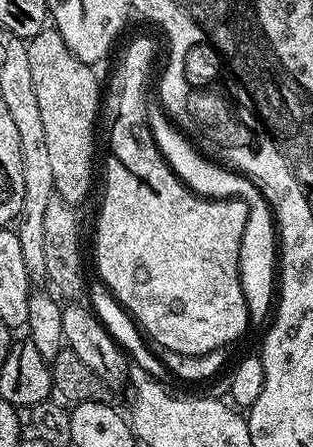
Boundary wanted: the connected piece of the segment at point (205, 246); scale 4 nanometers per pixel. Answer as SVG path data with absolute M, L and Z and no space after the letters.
M132 45L131 51L126 51L122 58L127 61L127 71L123 74L123 107L119 109L119 126L115 126L115 146L109 151L111 158L119 162L111 162L107 166L107 191L103 194L103 207L99 210L99 223L95 226L95 266L103 277L105 285L111 289L111 294L139 321L141 329L147 333L150 340L163 344L173 352L184 353L185 356L201 356L229 347L230 342L235 342L249 327L245 292L241 290L239 279L239 257L241 256L241 236L245 232L247 223L247 205L238 200L220 200L218 198L205 198L188 190L179 177L171 170L170 164L161 156L157 144L151 135L147 123L147 85L149 79L143 74L145 56L141 56L141 46Z

